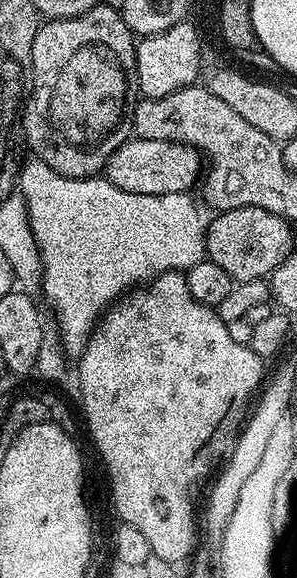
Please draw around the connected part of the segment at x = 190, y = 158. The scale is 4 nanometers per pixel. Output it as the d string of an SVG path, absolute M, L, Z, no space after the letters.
M138 136L122 143L109 156L109 161L103 170L103 175L111 183L115 183L115 187L131 191L135 195L189 193L196 181L198 184L202 173L203 155L195 147L178 141L143 139Z

